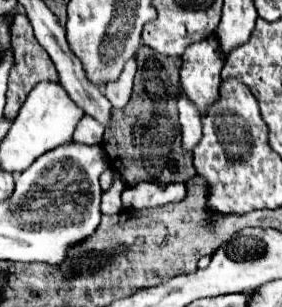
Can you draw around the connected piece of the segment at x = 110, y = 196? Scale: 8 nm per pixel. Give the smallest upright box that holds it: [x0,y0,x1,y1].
[101,172,125,214]

